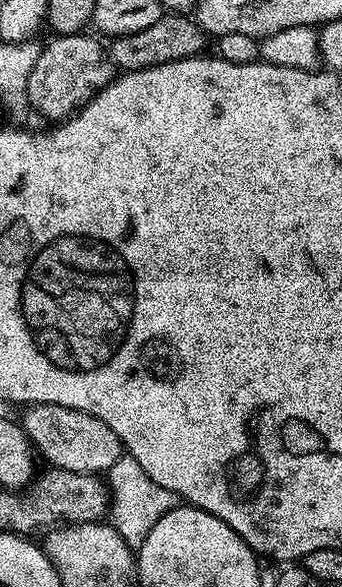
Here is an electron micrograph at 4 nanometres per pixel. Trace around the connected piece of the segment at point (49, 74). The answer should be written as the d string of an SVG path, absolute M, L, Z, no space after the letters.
M88 33L78 35L56 35L48 44L43 44L38 61L34 61L34 69L28 71L28 101L34 108L37 107L46 118L51 121L63 121L70 115L92 100L107 83L114 78L114 68L105 44L91 39Z

